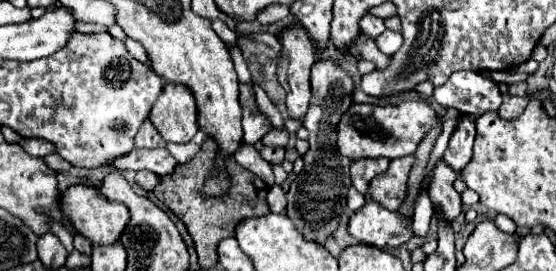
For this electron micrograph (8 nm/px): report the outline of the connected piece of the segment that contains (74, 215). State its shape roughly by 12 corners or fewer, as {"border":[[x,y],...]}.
{"border":[[88,185],[60,195],[64,215],[94,245],[112,245],[128,207]]}

